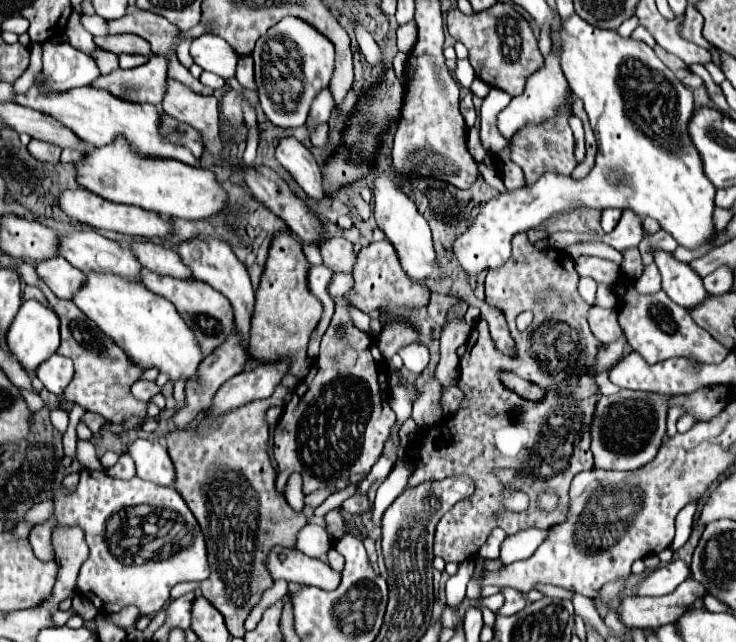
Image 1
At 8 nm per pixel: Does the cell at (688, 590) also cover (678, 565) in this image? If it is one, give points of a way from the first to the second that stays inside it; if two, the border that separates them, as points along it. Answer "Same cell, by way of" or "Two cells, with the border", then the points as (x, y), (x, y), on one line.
Two cells, with the border (635, 596), (668, 595), (670, 592), (676, 591), (677, 587), (679, 587), (679, 585), (681, 585), (683, 581), (686, 581), (688, 578), (691, 577)

